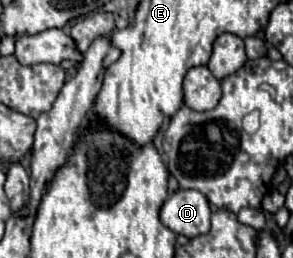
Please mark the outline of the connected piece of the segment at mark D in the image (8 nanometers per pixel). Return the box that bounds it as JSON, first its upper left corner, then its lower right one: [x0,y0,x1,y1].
[160,190,210,238]

